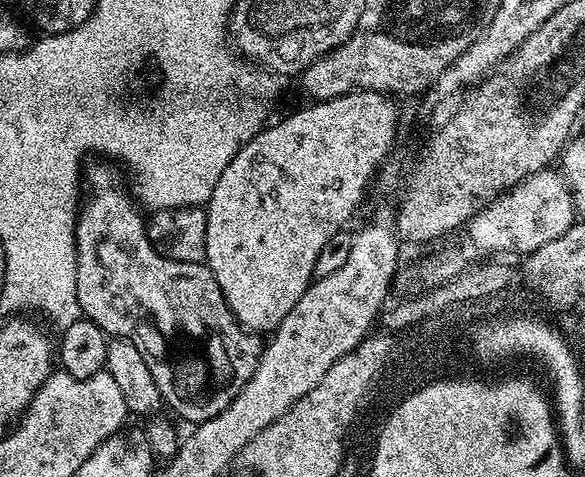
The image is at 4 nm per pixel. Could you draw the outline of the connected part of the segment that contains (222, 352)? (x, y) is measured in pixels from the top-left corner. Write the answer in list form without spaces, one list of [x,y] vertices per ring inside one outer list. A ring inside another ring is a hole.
[[[99,187],[88,199],[86,196],[82,200],[75,220],[75,252],[77,253],[77,277],[75,280],[77,281],[79,310],[82,318],[93,321],[111,339],[124,339],[133,345],[137,345],[137,349],[145,356],[145,365],[149,365],[149,373],[157,385],[160,400],[166,406],[168,403],[185,422],[191,423],[190,425],[198,425],[220,415],[237,397],[239,390],[251,380],[259,364],[261,339],[258,334],[248,331],[246,327],[242,327],[236,321],[235,314],[228,309],[225,297],[221,293],[213,273],[207,268],[206,262],[186,263],[185,261],[173,261],[157,253],[157,249],[152,246],[147,236],[145,215],[142,215],[144,212],[140,210],[136,200],[128,192],[127,195],[119,187]]]

